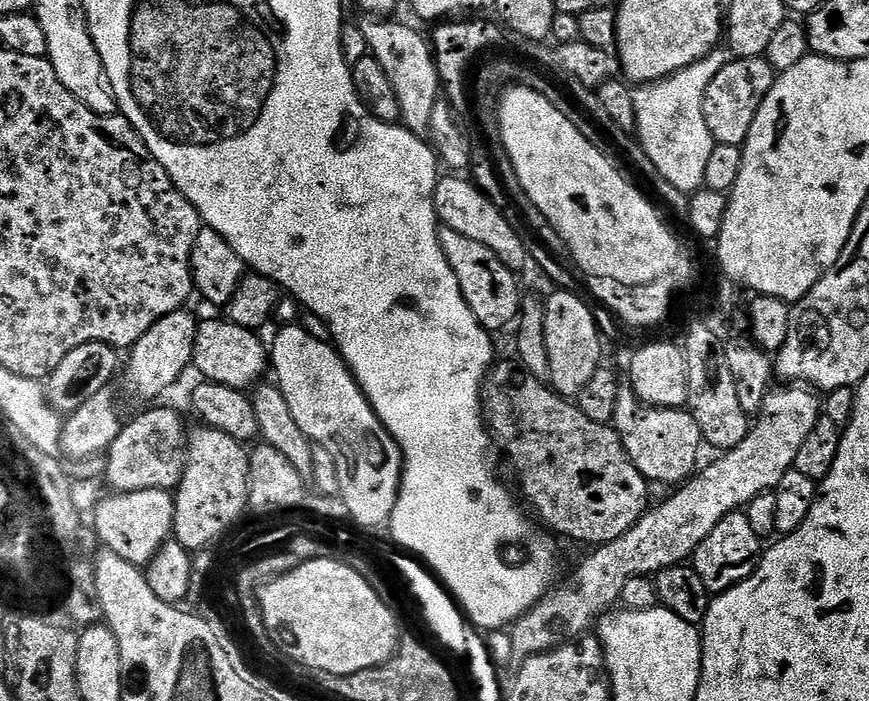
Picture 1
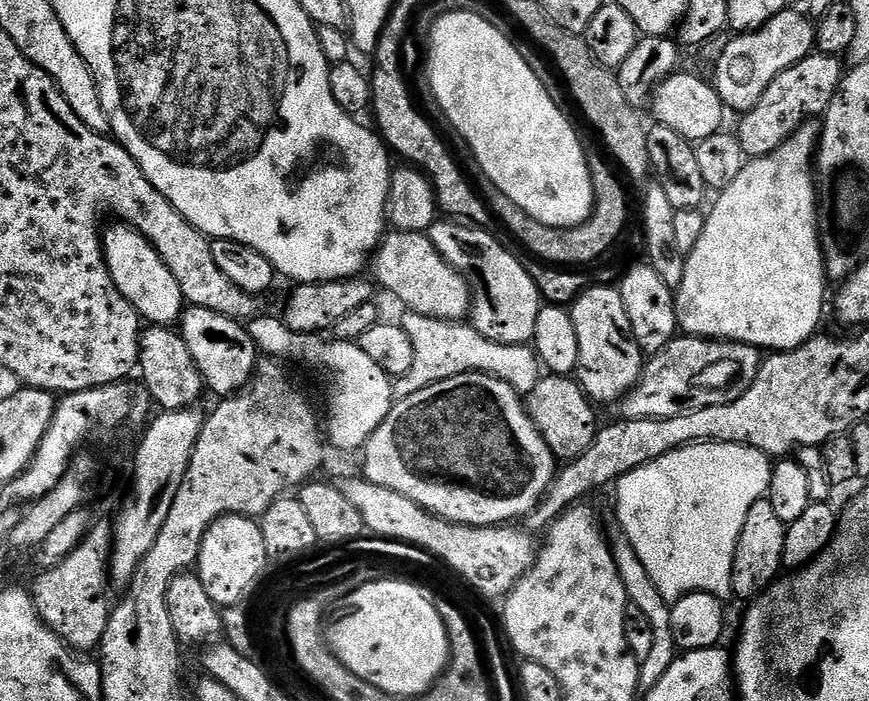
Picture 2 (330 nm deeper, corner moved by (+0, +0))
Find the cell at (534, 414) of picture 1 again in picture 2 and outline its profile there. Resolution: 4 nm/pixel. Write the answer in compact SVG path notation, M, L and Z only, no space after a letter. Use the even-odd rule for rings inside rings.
M489 372L454 374L452 378L442 378L440 382L434 382L430 386L410 394L410 398L396 400L390 414L386 414L382 426L378 426L378 430L374 430L374 434L364 445L362 455L364 455L364 469L362 469L364 479L374 482L378 486L386 486L390 490L398 490L398 494L406 494L406 498L410 498L425 511L443 520L448 520L452 524L467 524L474 528L507 525L509 522L518 521L516 519L519 516L520 519L527 517L529 512L533 512L540 505L540 499L547 494L550 482L556 477L558 471L558 461L529 418L528 409L521 393L516 392L514 386L510 386L510 382L492 376Z

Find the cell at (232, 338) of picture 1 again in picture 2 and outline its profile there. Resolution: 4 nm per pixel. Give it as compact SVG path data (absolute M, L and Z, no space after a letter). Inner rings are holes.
M112 222L109 228L105 227L102 232L104 241L104 261L110 270L110 278L130 302L133 313L140 316L152 326L172 326L183 317L186 311L186 301L182 294L182 286L178 286L178 278L170 274L170 266L162 262L158 250L138 230L123 222Z

